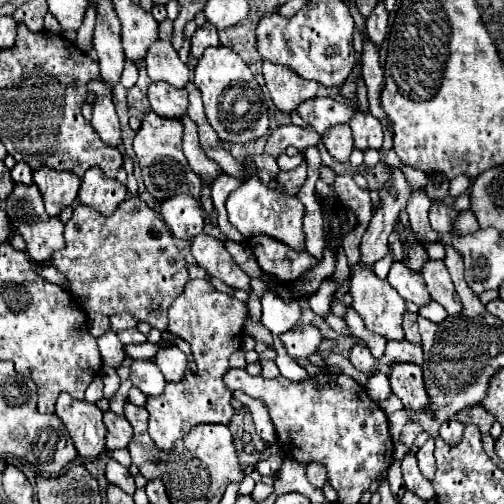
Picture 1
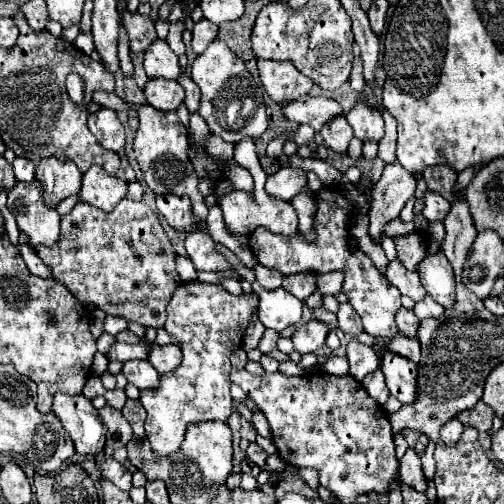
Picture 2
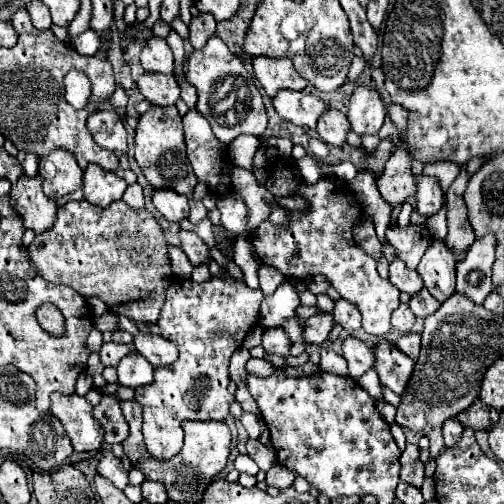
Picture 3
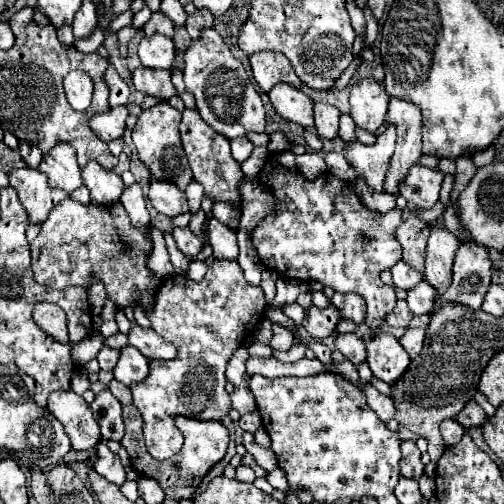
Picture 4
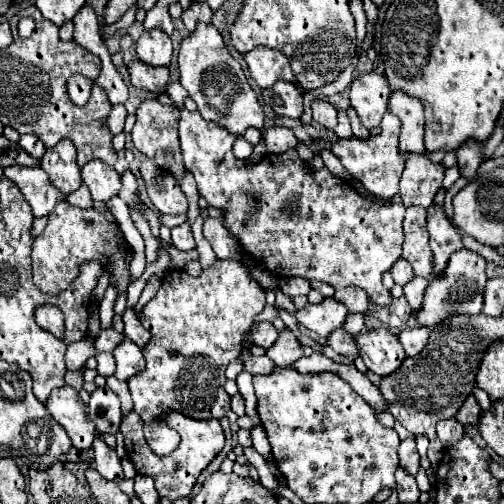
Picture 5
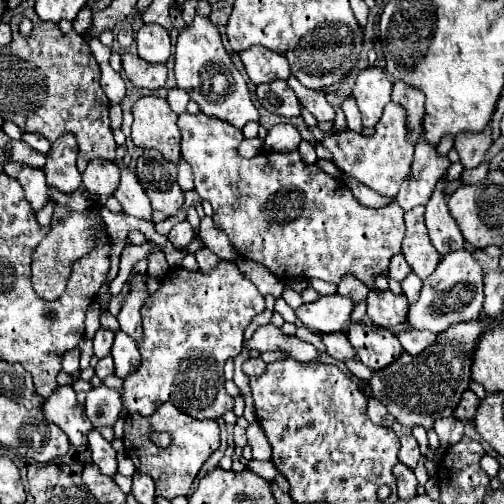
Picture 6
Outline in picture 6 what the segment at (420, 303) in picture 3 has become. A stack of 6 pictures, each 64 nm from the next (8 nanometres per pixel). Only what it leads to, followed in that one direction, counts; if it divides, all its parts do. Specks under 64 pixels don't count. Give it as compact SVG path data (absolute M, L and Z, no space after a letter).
M410 272L410 274L404 278L404 282L402 282L402 292L406 294L406 298L408 298L410 302L416 302L416 296L420 294L420 288L422 288L422 280L416 278L414 272Z

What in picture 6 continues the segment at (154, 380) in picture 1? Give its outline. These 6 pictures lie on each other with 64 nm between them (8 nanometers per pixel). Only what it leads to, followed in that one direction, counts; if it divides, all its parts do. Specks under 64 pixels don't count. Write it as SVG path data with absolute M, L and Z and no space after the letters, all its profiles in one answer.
M118 330L114 336L114 344L112 344L112 358L114 358L114 366L116 366L116 376L120 376L120 378L128 376L128 372L138 368L140 354L138 354L134 338L130 338L126 332Z

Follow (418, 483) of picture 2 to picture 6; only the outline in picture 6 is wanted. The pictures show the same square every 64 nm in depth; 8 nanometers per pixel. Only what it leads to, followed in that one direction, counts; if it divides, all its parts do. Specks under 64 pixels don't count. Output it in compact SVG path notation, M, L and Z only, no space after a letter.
M410 434L408 436L402 436L400 438L400 442L402 442L402 446L400 446L400 452L398 452L398 460L402 462L402 464L406 464L408 468L416 468L416 464L418 464L418 460L420 460L420 446L418 446L418 442L416 442L416 438L412 438Z

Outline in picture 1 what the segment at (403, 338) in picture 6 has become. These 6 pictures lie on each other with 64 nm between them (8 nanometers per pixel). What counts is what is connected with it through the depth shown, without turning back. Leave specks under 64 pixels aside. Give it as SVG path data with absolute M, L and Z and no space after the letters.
M392 340L386 346L384 356L376 362L376 370L388 374L388 364L392 362L412 362L422 366L422 348L420 344L412 344L408 340Z

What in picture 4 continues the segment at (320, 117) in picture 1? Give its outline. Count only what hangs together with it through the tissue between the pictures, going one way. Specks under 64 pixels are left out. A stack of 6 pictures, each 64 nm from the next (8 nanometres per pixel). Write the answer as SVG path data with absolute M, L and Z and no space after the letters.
M276 84L270 92L268 92L270 104L274 106L274 110L286 118L292 120L304 128L314 126L314 118L312 118L312 100L298 88L290 86L290 84Z

